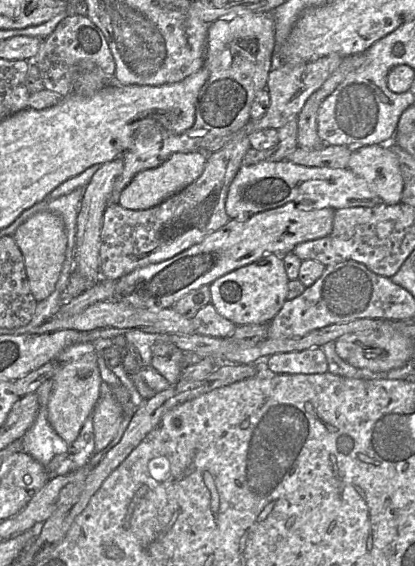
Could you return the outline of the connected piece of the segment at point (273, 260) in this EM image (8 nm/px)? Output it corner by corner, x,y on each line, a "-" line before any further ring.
266,254
259,260
227,273
211,283
210,303
221,316
237,326
268,324
287,300
289,281
282,256

